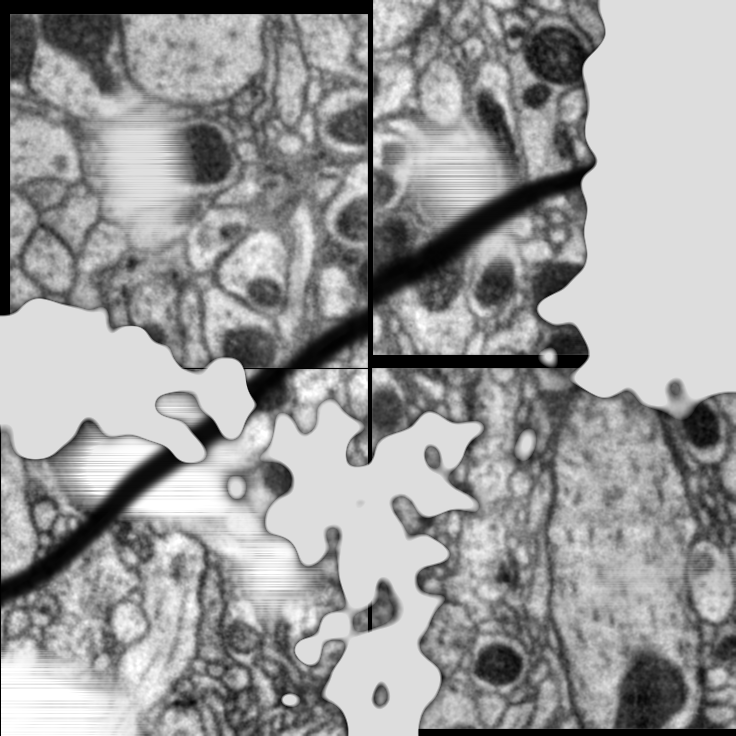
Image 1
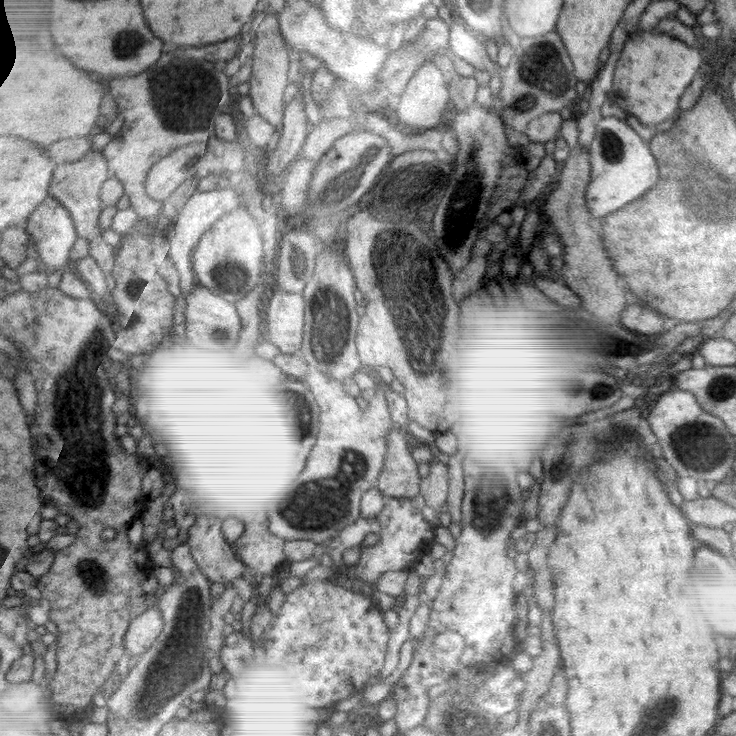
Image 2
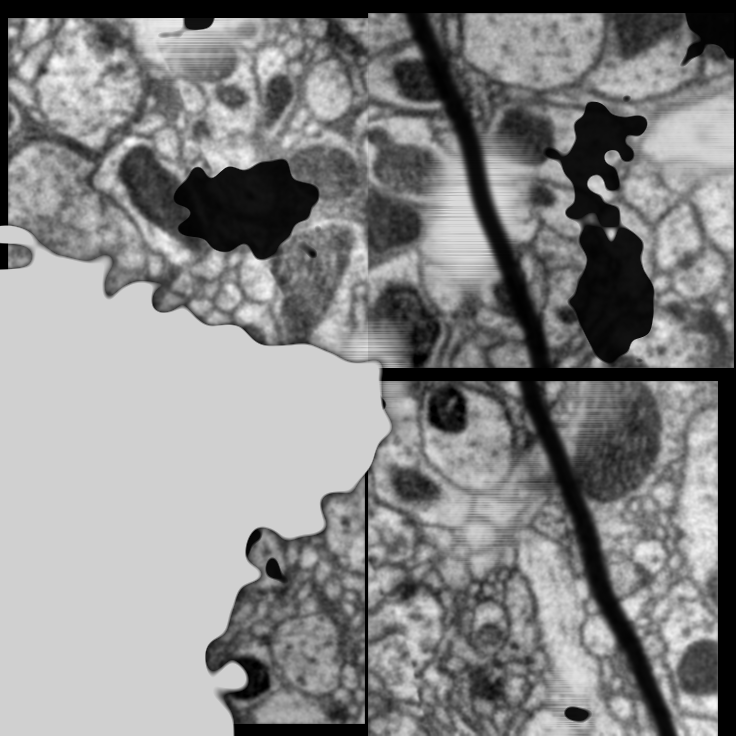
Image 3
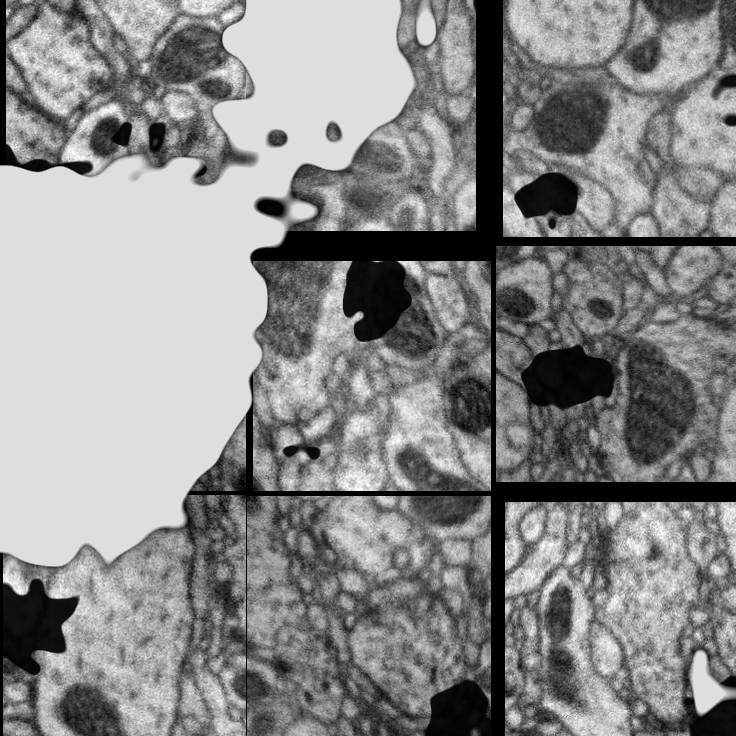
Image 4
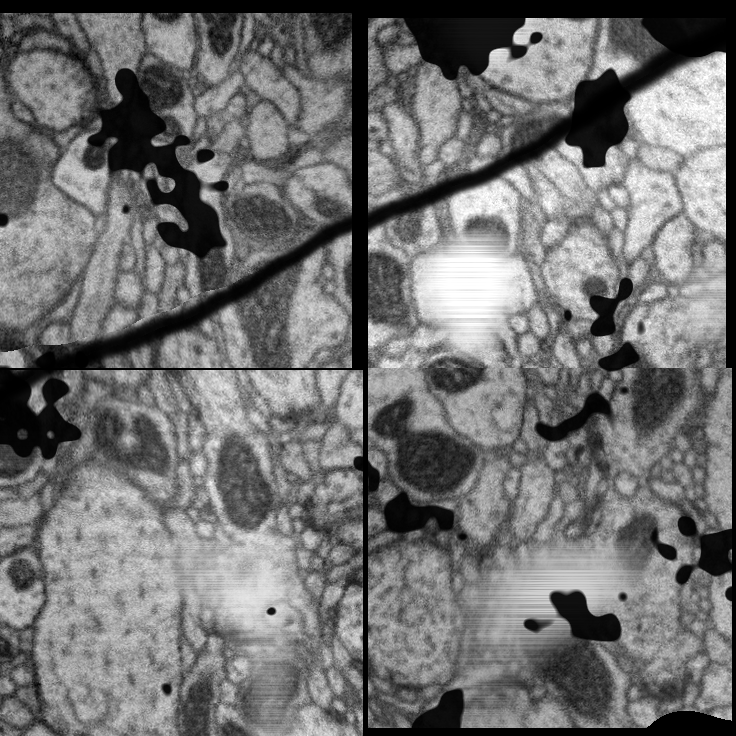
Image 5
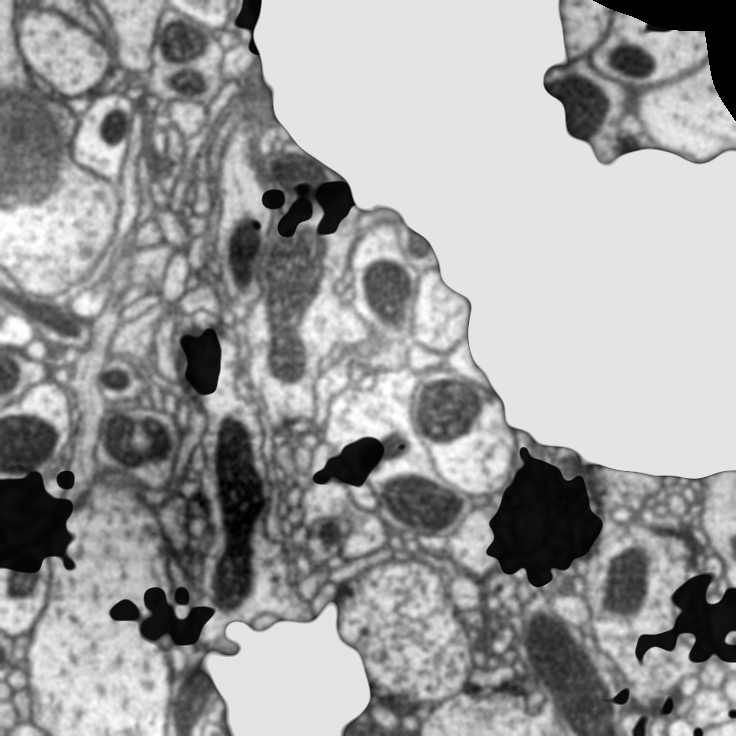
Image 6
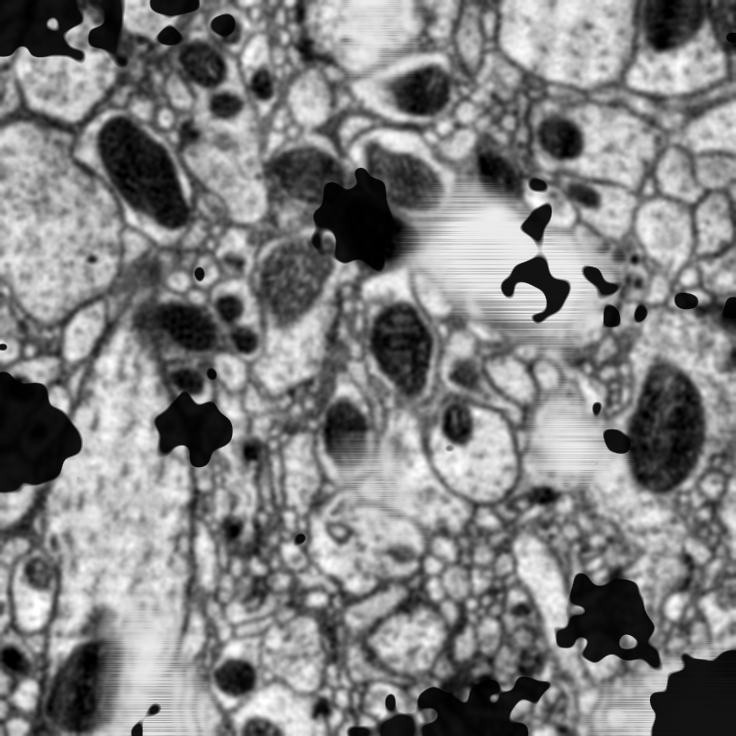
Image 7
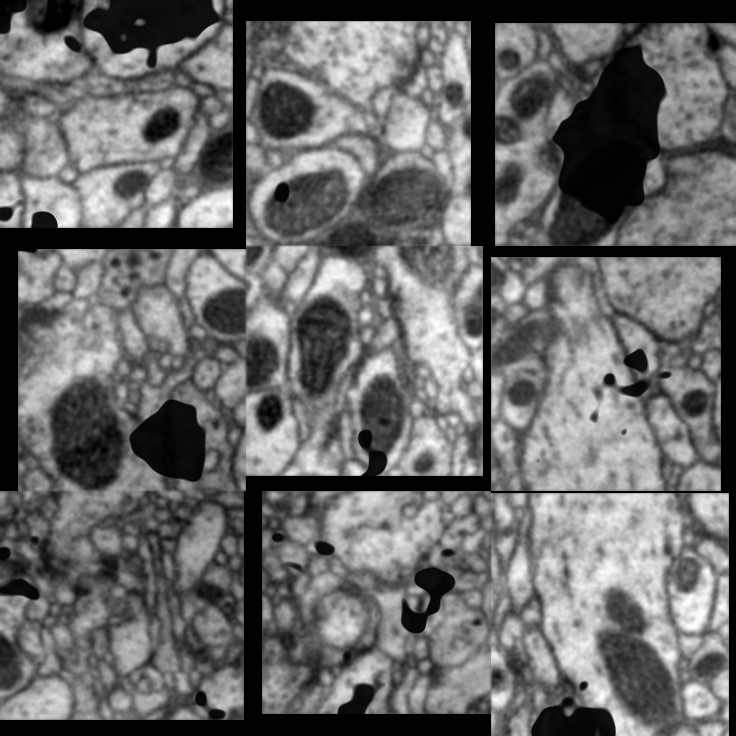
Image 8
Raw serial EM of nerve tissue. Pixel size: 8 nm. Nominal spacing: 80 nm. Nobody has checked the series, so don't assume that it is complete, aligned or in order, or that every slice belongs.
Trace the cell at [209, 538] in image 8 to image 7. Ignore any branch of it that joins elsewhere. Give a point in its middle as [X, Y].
[538, 568]

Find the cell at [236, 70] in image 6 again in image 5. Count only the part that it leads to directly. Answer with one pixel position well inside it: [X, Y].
[213, 100]

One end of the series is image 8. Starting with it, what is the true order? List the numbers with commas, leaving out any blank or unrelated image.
8, 7, 3, 1, 4, 2, 5, 6

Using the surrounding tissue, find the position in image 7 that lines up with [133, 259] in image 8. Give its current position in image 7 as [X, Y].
[620, 256]

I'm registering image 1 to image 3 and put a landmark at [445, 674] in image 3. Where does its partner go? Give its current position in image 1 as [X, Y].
[284, 677]

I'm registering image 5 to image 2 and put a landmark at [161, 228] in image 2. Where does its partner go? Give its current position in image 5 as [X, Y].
[570, 227]

